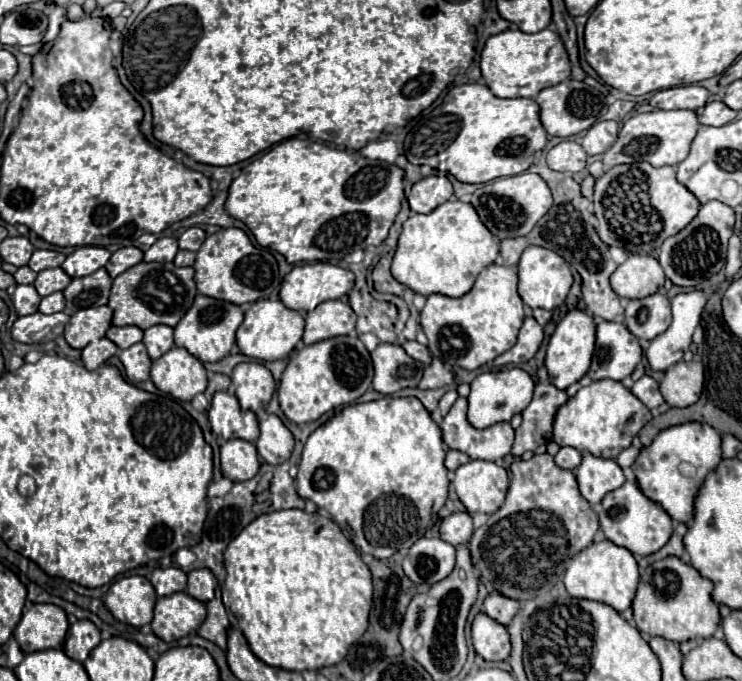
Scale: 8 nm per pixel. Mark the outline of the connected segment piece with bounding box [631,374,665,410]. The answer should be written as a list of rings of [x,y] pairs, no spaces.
[[[647,374],[633,384],[631,392],[633,392],[649,410],[655,410],[659,404],[665,402],[663,396],[661,396],[661,392],[659,392],[659,384],[657,384],[651,376],[647,376]]]

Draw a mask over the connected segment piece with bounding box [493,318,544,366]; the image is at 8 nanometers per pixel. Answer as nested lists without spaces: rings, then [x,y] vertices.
[[[525,318],[521,332],[519,332],[519,340],[517,344],[503,352],[501,356],[497,356],[493,360],[493,366],[507,366],[507,364],[521,364],[527,362],[535,356],[535,352],[539,350],[544,339],[544,331],[542,326],[537,324],[535,318]]]

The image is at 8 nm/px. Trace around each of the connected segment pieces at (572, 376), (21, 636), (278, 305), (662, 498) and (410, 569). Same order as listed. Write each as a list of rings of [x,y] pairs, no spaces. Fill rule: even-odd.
[[[571,310],[567,312],[567,316],[557,324],[549,344],[547,344],[547,356],[545,356],[545,366],[549,372],[549,378],[553,382],[553,386],[557,386],[559,390],[569,388],[571,384],[579,382],[591,364],[591,356],[595,350],[595,324],[593,318],[583,312],[583,310]]]
[[[31,604],[19,620],[13,636],[23,654],[31,654],[33,650],[61,648],[67,630],[69,622],[63,608],[55,604]]]
[[[257,300],[245,312],[245,320],[237,330],[237,344],[243,354],[259,360],[281,360],[287,358],[295,344],[301,340],[305,320],[297,310],[289,310],[279,300]]]
[[[687,422],[681,426],[671,426],[669,430],[663,430],[653,440],[651,446],[643,448],[639,458],[633,464],[633,472],[645,496],[659,502],[673,520],[687,524],[693,520],[693,502],[707,472],[715,470],[719,462],[721,462],[721,434],[709,424]],[[683,462],[693,464],[697,468],[697,480],[691,480],[679,472],[679,464]]]
[[[419,538],[403,558],[403,572],[415,584],[437,584],[453,572],[455,548],[441,538]]]

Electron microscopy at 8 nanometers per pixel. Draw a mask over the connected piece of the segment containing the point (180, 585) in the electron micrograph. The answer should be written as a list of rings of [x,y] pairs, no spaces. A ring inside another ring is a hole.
[[[157,568],[151,574],[151,582],[159,596],[169,596],[175,592],[183,592],[187,586],[187,574],[181,568]]]

